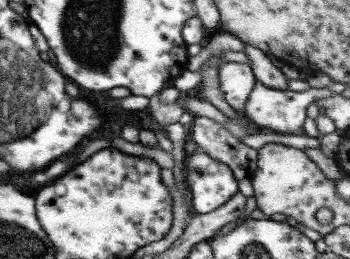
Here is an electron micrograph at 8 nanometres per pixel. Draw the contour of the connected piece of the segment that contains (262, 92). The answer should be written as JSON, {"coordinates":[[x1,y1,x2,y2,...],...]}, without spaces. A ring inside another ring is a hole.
{"coordinates":[[255,81,252,91,245,101,244,114,239,116,240,119,247,119,259,125,266,132,277,132,281,134,301,135,303,121,306,119,305,110,307,106,314,102,316,98,327,98,334,93,327,87,321,89,309,88,306,91,275,90,264,87,259,81]]}

